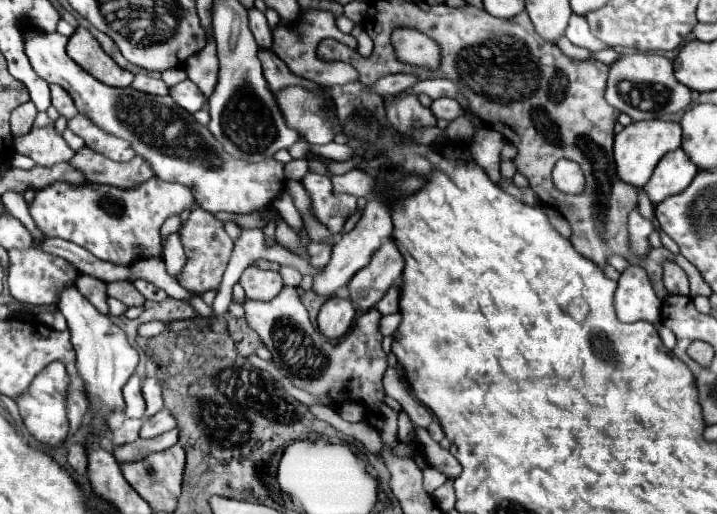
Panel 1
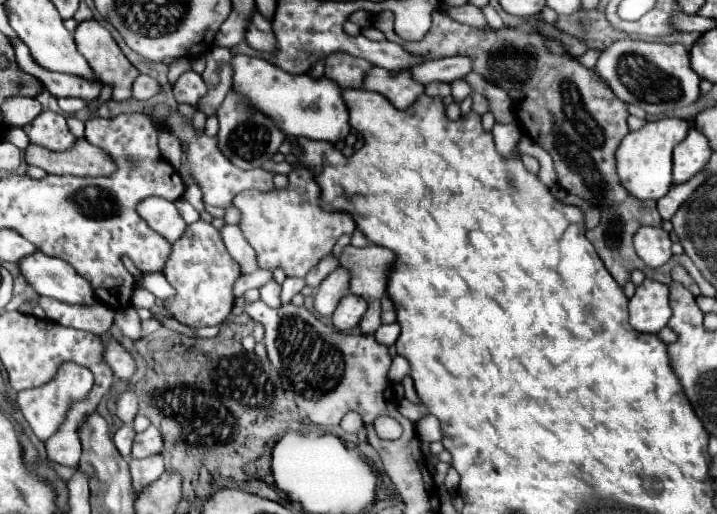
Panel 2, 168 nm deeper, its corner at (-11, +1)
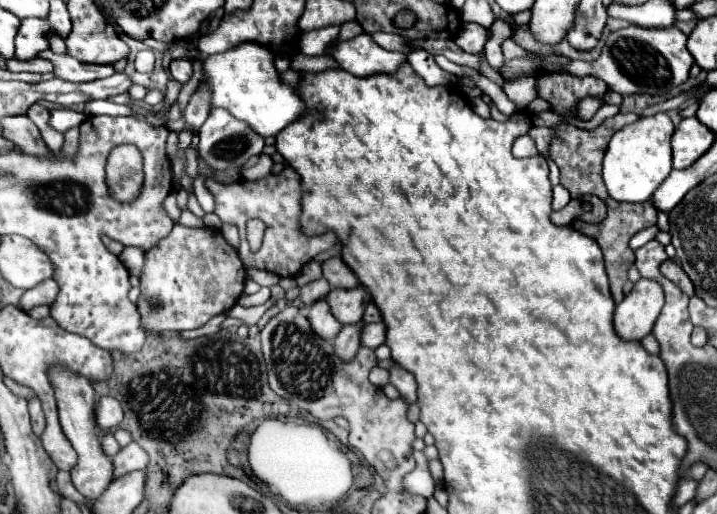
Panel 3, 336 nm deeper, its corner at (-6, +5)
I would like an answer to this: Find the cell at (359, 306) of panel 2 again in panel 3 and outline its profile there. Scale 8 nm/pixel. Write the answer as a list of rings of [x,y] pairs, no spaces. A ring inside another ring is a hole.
[[[331,289],[327,295],[333,317],[341,323],[357,323],[365,311],[365,291],[359,289]]]

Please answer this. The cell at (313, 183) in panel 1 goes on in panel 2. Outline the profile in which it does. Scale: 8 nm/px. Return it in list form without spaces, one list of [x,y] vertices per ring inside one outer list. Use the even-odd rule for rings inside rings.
[[[294,167],[288,173],[288,187],[272,191],[242,191],[234,197],[232,205],[241,212],[238,227],[244,239],[256,251],[260,269],[284,269],[286,277],[306,277],[306,273],[326,255],[342,235],[352,235],[356,225],[346,213],[328,213],[318,205],[320,189],[312,173]],[[262,235],[262,237],[260,237]]]

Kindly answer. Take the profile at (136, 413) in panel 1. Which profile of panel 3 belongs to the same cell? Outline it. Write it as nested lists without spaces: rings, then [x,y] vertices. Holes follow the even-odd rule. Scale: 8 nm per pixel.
[[[101,397],[95,409],[95,417],[97,417],[97,427],[101,431],[111,431],[119,427],[119,423],[123,421],[121,403],[115,397]]]

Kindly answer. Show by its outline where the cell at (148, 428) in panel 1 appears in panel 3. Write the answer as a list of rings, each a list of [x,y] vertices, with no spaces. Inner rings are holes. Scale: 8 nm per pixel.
[[[131,441],[113,457],[113,465],[115,465],[115,477],[121,477],[123,473],[133,469],[145,469],[147,453],[143,453],[143,447],[137,441]]]

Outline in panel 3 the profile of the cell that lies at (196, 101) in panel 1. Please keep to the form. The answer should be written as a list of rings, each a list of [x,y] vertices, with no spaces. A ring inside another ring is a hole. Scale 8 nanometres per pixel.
[[[189,59],[171,61],[169,69],[171,69],[173,79],[175,79],[177,83],[181,83],[181,85],[185,85],[185,83],[191,79],[191,73],[193,73],[193,69],[191,69],[191,61],[189,61]]]

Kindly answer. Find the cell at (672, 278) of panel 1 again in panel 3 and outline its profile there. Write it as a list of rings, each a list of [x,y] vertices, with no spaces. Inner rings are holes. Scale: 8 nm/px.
[[[671,259],[663,261],[663,263],[661,263],[661,273],[663,273],[669,281],[673,281],[673,283],[675,283],[683,293],[687,293],[689,297],[695,293],[691,279],[687,277],[687,273],[685,273],[675,261],[671,261]]]

